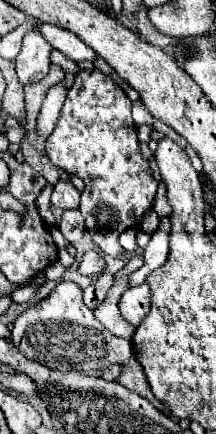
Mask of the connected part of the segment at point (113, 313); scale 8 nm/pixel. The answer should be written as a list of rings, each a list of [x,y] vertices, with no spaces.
[[[130,257],[128,263],[124,265],[124,269],[120,269],[114,277],[114,285],[110,287],[106,299],[94,309],[96,319],[110,331],[110,333],[128,340],[132,340],[136,328],[128,327],[128,323],[122,319],[120,309],[118,309],[118,301],[122,297],[122,293],[130,287],[128,285],[128,275],[136,269],[140,269],[144,265],[144,257]]]

